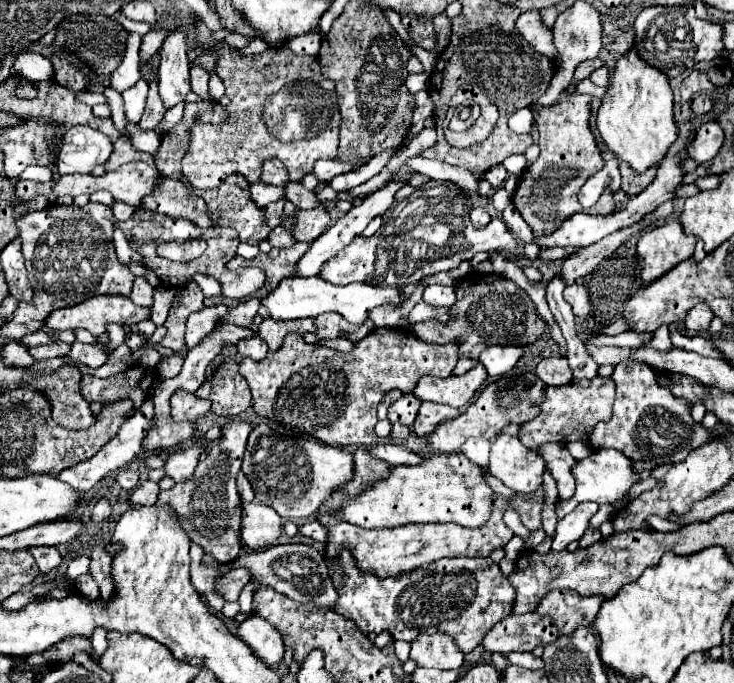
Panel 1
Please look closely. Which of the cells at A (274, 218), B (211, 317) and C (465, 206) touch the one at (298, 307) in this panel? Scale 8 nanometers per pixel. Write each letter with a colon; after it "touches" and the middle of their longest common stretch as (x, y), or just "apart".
A: apart
B: apart
C: touches (356, 282)

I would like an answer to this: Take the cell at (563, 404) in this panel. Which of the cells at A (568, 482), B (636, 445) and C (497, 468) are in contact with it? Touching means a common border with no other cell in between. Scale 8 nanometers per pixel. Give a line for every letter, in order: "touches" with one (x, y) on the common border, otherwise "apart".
A: touches (551, 442)
B: touches (612, 409)
C: touches (525, 445)

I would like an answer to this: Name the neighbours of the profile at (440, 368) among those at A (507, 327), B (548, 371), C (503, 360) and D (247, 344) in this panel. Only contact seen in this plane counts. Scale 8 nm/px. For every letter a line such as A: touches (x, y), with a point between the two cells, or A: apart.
A: touches (440, 343)
B: apart
C: apart
D: touches (257, 359)

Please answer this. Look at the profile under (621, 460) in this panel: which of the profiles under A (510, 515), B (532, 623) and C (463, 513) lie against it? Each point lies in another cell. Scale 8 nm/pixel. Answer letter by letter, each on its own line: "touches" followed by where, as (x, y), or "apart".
A: apart
B: apart
C: apart

